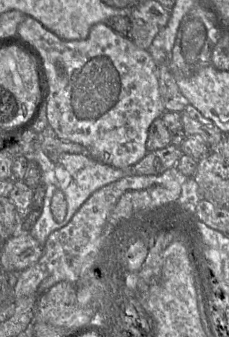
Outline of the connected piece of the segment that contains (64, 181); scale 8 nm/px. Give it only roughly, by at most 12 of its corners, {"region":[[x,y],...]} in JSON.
{"region":[[38,133],[27,156],[46,189],[29,231],[43,246],[93,192],[129,175],[90,155],[54,151]]}

